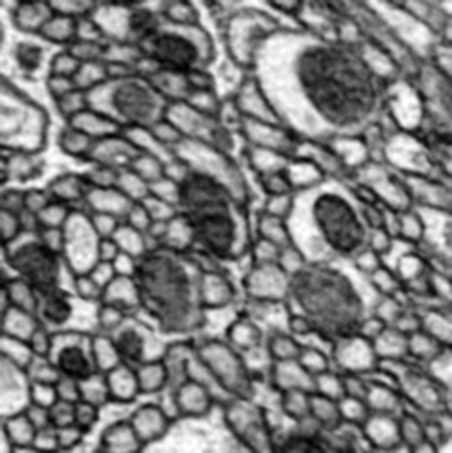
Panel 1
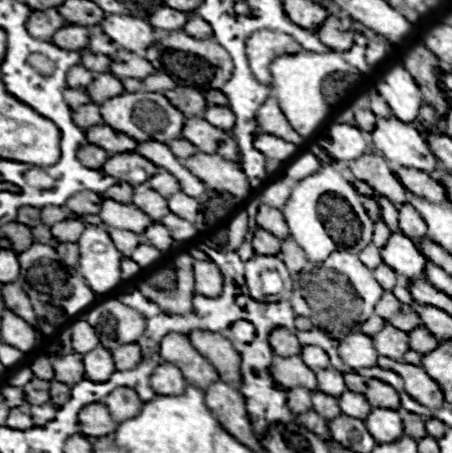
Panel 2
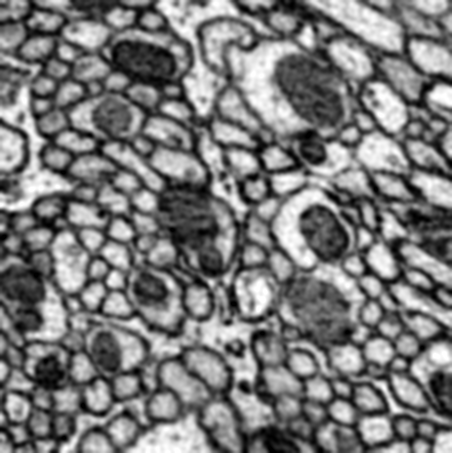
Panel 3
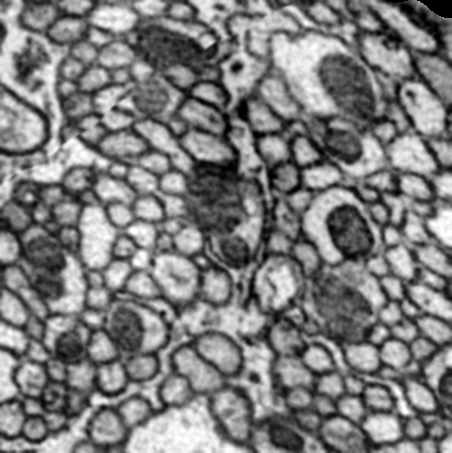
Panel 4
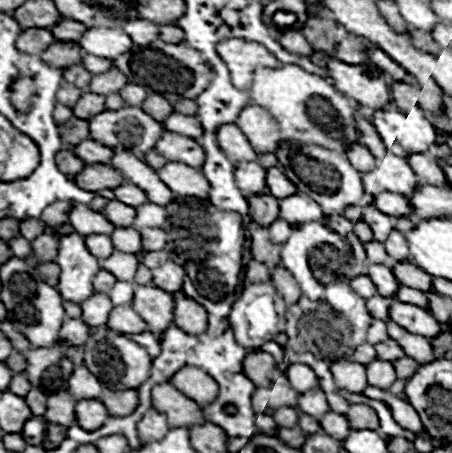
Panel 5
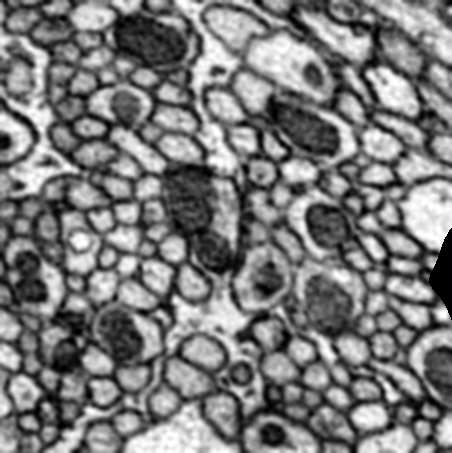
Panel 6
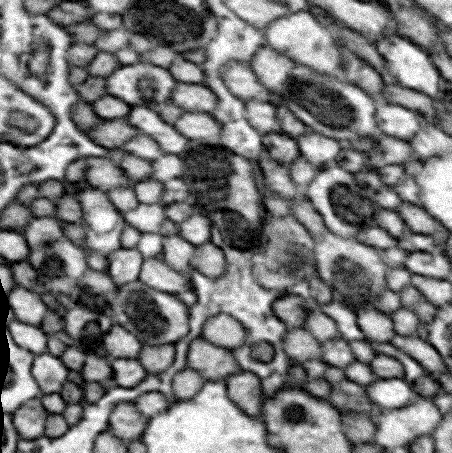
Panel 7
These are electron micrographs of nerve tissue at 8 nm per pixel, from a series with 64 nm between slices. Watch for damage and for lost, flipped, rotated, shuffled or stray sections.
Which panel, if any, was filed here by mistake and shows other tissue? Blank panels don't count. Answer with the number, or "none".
none

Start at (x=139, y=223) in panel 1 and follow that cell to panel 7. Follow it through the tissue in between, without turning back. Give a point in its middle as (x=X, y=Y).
(x=148, y=192)

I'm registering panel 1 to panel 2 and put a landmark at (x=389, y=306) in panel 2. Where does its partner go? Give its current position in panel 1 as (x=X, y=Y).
(x=384, y=308)

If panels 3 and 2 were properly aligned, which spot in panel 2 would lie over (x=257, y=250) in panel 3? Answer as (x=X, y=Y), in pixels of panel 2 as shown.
(x=267, y=234)

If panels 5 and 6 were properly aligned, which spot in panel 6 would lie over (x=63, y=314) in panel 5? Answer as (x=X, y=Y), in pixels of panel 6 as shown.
(x=72, y=291)

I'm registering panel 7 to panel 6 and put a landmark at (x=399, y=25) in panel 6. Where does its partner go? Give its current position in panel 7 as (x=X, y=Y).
(x=421, y=3)

